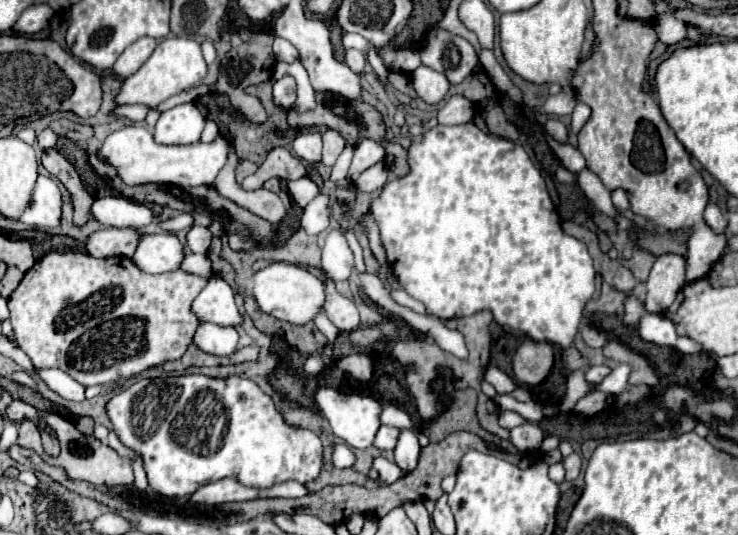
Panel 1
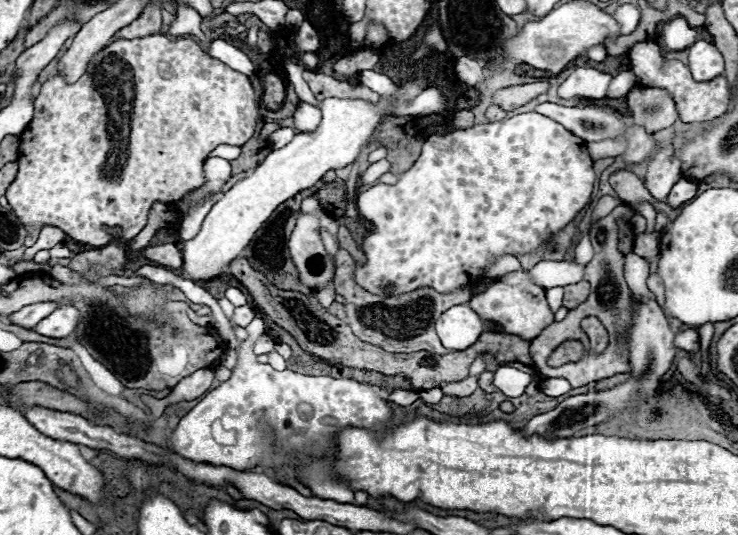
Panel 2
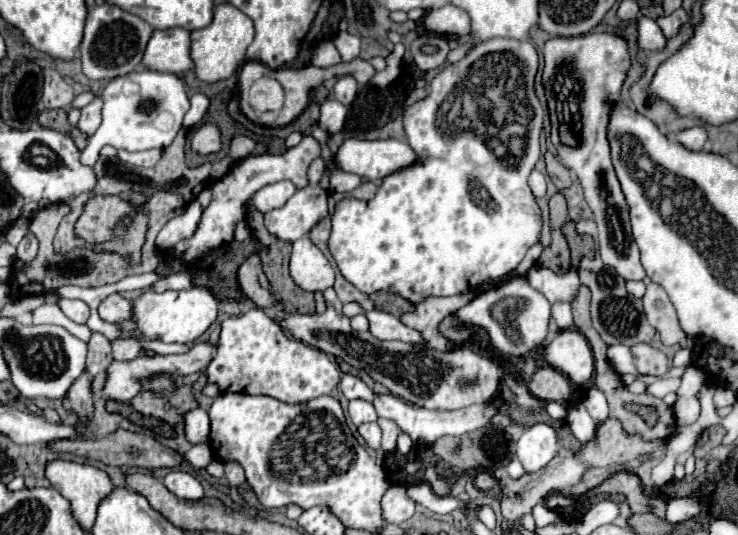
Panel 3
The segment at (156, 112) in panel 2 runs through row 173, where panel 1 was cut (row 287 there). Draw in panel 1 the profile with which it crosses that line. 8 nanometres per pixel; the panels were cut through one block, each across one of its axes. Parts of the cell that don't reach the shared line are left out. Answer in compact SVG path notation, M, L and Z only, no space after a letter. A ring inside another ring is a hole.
M50 252L24 274L20 286L8 298L10 324L18 346L36 368L60 368L82 386L104 386L180 358L200 324L192 302L202 288L204 278L184 270L146 274L124 256L94 260L82 252Z

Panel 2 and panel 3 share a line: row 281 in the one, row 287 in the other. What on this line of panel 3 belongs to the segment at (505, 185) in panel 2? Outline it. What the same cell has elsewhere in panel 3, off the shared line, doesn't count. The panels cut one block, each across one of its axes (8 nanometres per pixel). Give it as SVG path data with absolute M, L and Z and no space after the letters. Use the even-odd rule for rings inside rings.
M490 38L474 46L466 58L436 74L430 82L430 94L404 110L402 124L406 140L418 156L416 162L388 174L372 200L342 198L336 202L332 212L328 248L342 270L342 276L350 284L364 294L384 290L416 304L430 296L456 296L462 292L472 292L486 282L496 282L508 276L522 262L528 248L540 240L542 230L542 212L528 186L528 176L540 158L538 138L544 116L532 90L536 68L538 54L530 40ZM436 120L440 120L448 134L456 132L468 120L488 120L488 126L484 124L484 130L470 126L468 132L446 136L436 126ZM514 120L524 120L522 130L516 130L516 134L500 132L500 124L514 128ZM472 182L486 184L486 190L492 196L486 210L476 206L470 192L466 192L466 184Z

